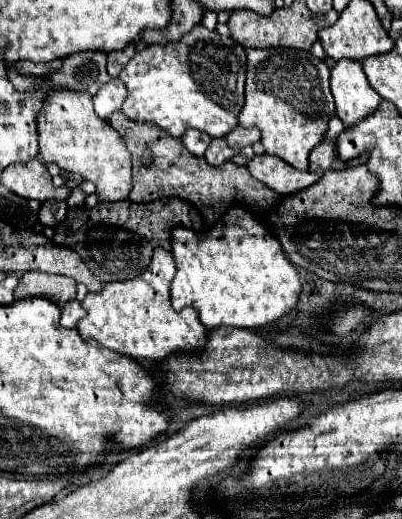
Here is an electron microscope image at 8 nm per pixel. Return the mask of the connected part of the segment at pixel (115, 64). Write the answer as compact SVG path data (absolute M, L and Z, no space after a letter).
M129 45L123 49L123 53L109 53L107 55L107 73L109 77L117 77L119 71L129 63L129 59L135 55L135 45Z

